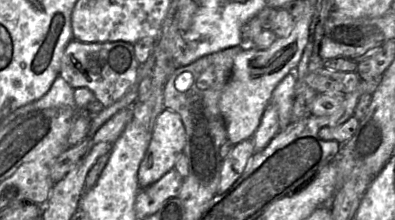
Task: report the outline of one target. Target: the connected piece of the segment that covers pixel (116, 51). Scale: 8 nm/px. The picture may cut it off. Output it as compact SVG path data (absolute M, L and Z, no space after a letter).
M72 39L61 59L59 76L70 86L90 89L104 107L110 106L134 85L138 78L139 62L134 45L126 41L82 42Z

